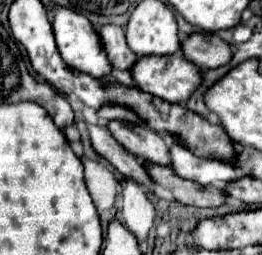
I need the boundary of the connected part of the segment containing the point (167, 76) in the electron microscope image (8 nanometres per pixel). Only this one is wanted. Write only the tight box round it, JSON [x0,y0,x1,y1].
[129,53,201,103]

